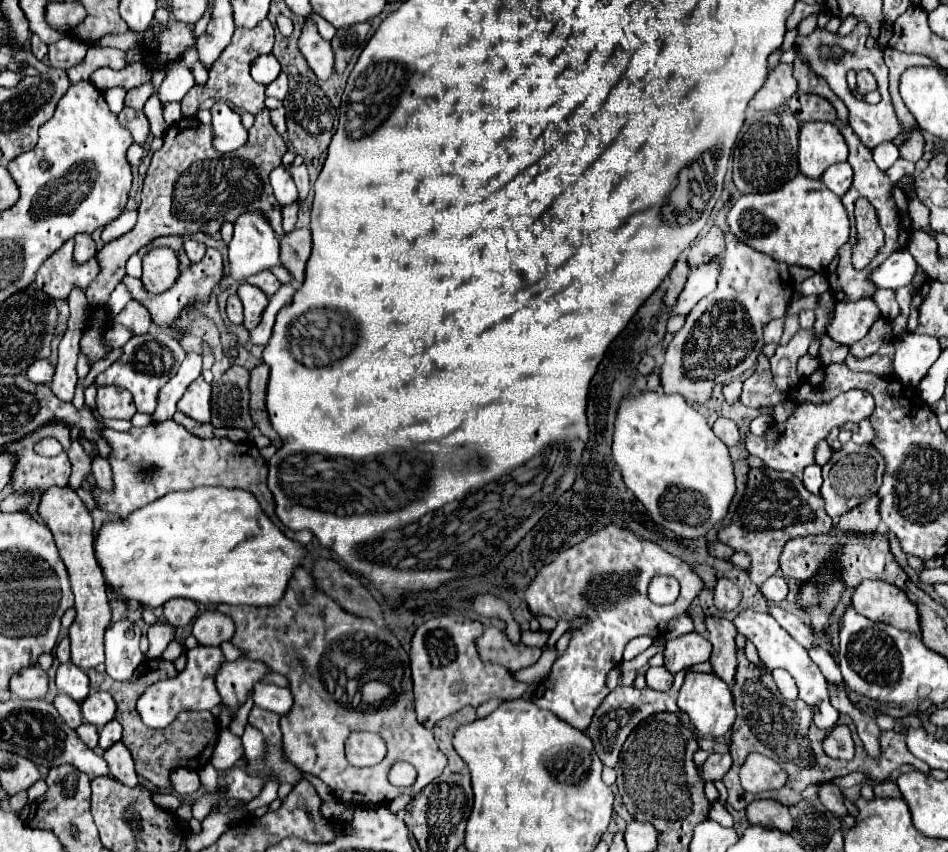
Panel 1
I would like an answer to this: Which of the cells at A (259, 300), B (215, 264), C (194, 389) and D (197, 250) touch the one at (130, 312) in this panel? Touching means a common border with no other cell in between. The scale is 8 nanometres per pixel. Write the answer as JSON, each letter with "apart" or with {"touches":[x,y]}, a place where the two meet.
{"A":"apart","B":{"touches":[145,308]},"C":"apart","D":"apart"}

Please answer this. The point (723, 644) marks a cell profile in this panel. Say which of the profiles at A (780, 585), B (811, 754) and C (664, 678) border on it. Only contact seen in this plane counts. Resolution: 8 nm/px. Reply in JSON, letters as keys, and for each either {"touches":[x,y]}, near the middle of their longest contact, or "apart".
{"A":"apart","B":{"touches":[734,676]},"C":"apart"}

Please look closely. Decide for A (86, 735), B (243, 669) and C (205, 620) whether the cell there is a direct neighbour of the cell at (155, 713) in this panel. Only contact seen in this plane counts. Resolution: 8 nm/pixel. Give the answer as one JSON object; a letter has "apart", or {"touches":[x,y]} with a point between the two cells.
{"A":"apart","B":{"touches":[215,683]},"C":{"touches":[209,645]}}

